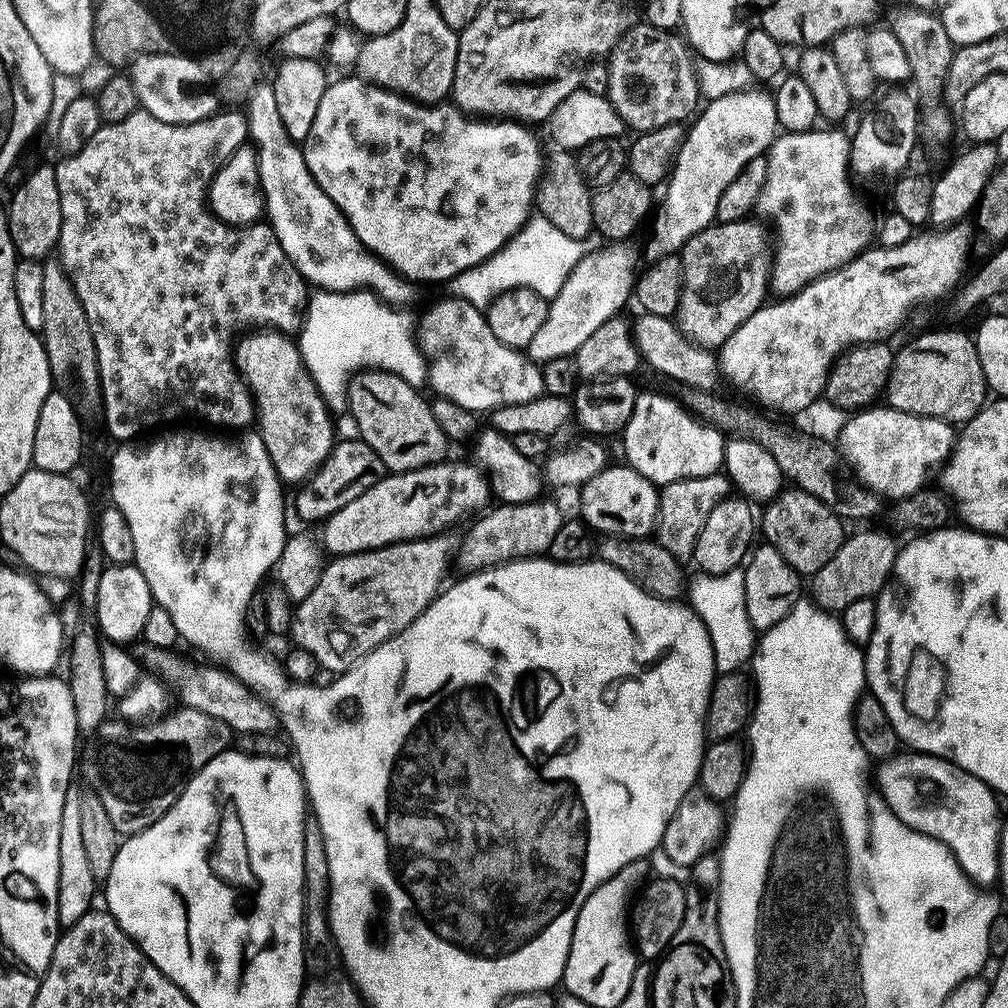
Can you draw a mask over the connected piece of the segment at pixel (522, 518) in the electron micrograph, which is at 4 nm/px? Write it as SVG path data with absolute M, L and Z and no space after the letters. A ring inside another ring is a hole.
M527 500L497 503L497 508L489 507L483 515L476 518L481 520L471 521L473 524L469 526L460 549L457 552L455 549L454 552L454 562L456 558L461 573L484 572L487 568L499 568L514 560L540 558L547 553L550 542L554 542L554 534L558 534L565 522L565 513L560 513L559 506L548 500Z

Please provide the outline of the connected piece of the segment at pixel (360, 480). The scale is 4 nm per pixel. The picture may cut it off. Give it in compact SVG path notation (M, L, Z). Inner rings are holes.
M359 438L337 439L332 445L331 454L321 462L319 468L299 489L301 492L296 496L297 518L305 520L308 524L314 523L315 520L327 521L333 513L342 510L346 502L354 502L358 494L366 494L366 490L370 490L370 486L379 482L385 472L386 467L380 460L380 455L366 441Z

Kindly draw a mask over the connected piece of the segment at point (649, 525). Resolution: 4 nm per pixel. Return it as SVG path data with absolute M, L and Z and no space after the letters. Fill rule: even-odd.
M619 463L613 468L601 467L582 485L579 515L589 529L597 528L609 537L647 537L655 527L656 510L660 505L657 485L629 468L627 463Z

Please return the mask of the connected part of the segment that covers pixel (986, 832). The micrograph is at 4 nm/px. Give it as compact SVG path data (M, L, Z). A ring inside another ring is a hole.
M904 750L887 757L886 764L888 769L880 776L878 792L888 809L908 828L945 844L973 881L982 886L988 886L991 880L993 883L998 876L1002 827L1000 812L996 809L997 793L974 778L974 774L927 752Z

